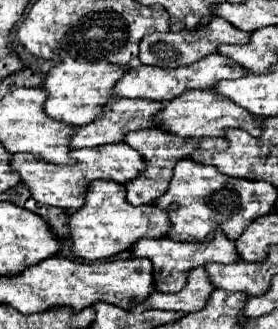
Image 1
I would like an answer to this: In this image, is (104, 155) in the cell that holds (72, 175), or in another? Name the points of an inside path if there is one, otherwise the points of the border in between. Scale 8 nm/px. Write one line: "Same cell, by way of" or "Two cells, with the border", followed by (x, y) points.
Same cell, by way of (84, 167)

